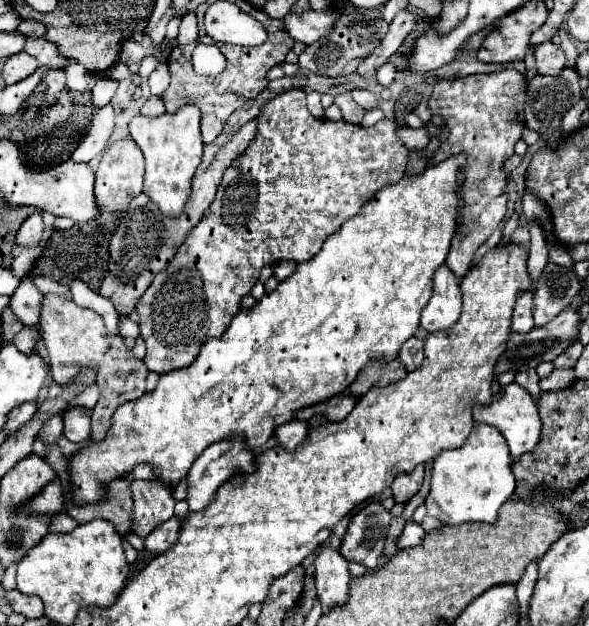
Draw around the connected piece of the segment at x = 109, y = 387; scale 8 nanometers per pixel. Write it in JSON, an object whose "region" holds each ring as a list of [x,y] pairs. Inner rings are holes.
{"region":[[[44,294],[40,302],[40,322],[38,330],[48,348],[48,358],[52,366],[52,378],[58,384],[70,382],[82,366],[96,366],[98,378],[96,384],[102,390],[100,398],[100,414],[92,414],[92,440],[102,440],[106,430],[110,428],[110,418],[114,410],[130,400],[140,398],[146,392],[146,376],[148,368],[144,360],[136,358],[130,350],[126,350],[122,338],[108,336],[102,316],[76,306],[72,300],[60,294]]]}

